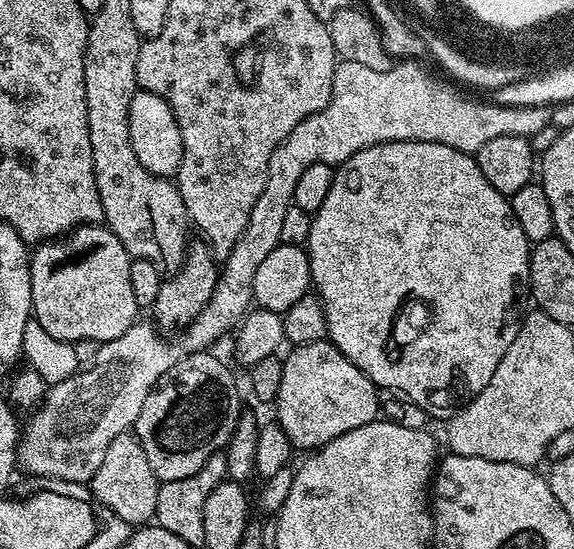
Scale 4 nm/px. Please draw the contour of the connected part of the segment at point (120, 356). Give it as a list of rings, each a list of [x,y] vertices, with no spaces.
[[[341,61],[332,82],[332,98],[324,110],[304,118],[284,142],[272,154],[270,163],[270,177],[264,186],[264,194],[256,198],[256,206],[252,206],[252,218],[248,218],[248,226],[228,258],[221,265],[216,282],[216,290],[212,290],[212,298],[196,314],[191,324],[181,329],[179,340],[165,340],[163,333],[153,323],[136,322],[120,338],[108,340],[98,345],[98,353],[89,366],[83,367],[73,376],[64,378],[64,382],[49,385],[42,403],[29,413],[30,421],[25,421],[18,438],[18,464],[26,467],[32,475],[47,480],[63,480],[89,485],[94,479],[96,470],[100,470],[100,462],[104,462],[104,454],[112,438],[122,432],[130,432],[138,421],[140,410],[144,410],[144,398],[158,385],[158,379],[168,369],[187,356],[189,352],[207,351],[215,342],[227,335],[226,331],[237,329],[243,317],[254,304],[254,283],[256,282],[256,269],[260,262],[272,254],[277,244],[282,243],[280,230],[284,213],[294,203],[296,181],[300,174],[308,170],[313,164],[328,164],[337,166],[342,164],[352,154],[364,150],[368,146],[387,144],[397,140],[419,140],[420,142],[440,142],[444,146],[452,146],[461,152],[477,154],[484,142],[492,142],[492,138],[501,136],[525,136],[527,138],[536,134],[538,130],[550,123],[551,109],[544,105],[511,106],[511,104],[496,104],[482,100],[469,100],[450,88],[445,88],[438,80],[433,80],[418,64],[395,63],[392,70],[371,70],[368,66],[359,66],[356,62]]]

